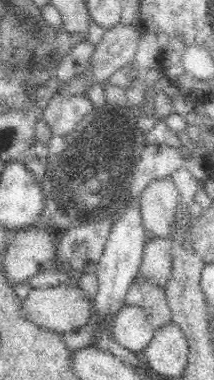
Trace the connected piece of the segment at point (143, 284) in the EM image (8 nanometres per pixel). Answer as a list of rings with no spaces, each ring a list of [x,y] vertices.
[[[147,278],[137,279],[129,287],[124,302],[127,305],[137,305],[144,308],[147,313],[147,320],[154,330],[172,320],[165,291],[156,287]]]

